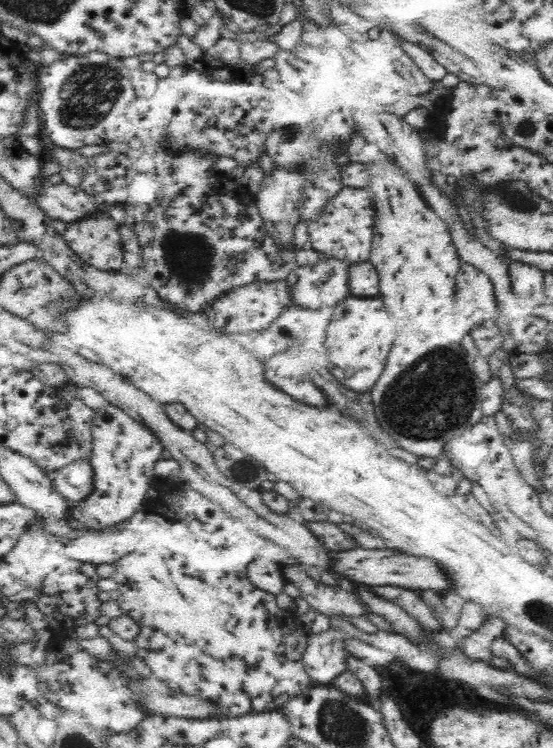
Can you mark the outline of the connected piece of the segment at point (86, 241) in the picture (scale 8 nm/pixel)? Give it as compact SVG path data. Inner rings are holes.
M106 211L100 214L82 216L78 221L69 223L63 237L74 254L86 265L94 269L115 272L122 271L125 250L119 233L120 224L113 219Z

